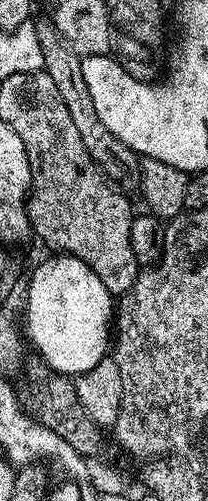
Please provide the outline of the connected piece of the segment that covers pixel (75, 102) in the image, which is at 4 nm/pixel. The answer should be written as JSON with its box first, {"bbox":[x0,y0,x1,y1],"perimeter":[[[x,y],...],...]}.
{"bbox":[36,20,139,192],"perimeter":[[[41,20],[36,23],[37,40],[39,48],[43,50],[44,72],[51,76],[55,88],[59,88],[59,97],[63,104],[67,104],[67,113],[75,124],[79,136],[83,136],[83,148],[87,148],[87,156],[99,167],[101,173],[114,187],[129,192],[129,189],[136,187],[139,182],[139,158],[131,148],[120,142],[114,134],[99,120],[95,112],[95,104],[91,104],[91,92],[87,92],[87,84],[83,80],[83,68],[81,67],[81,55],[76,54],[71,47],[59,36],[57,29],[48,20]]]}

